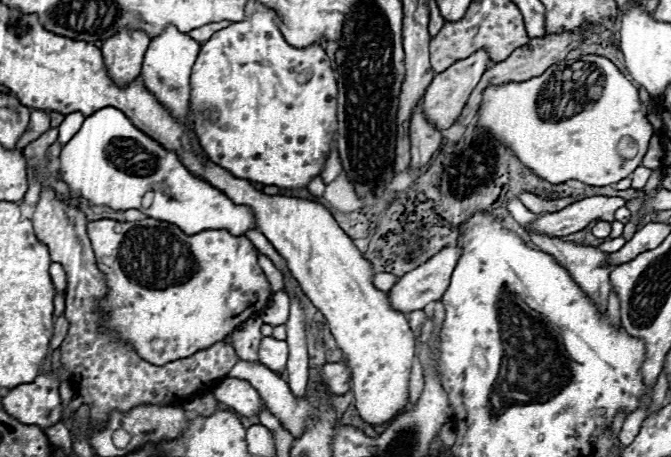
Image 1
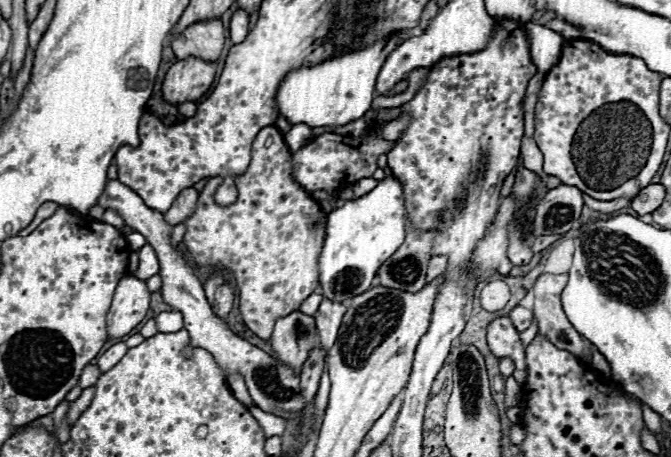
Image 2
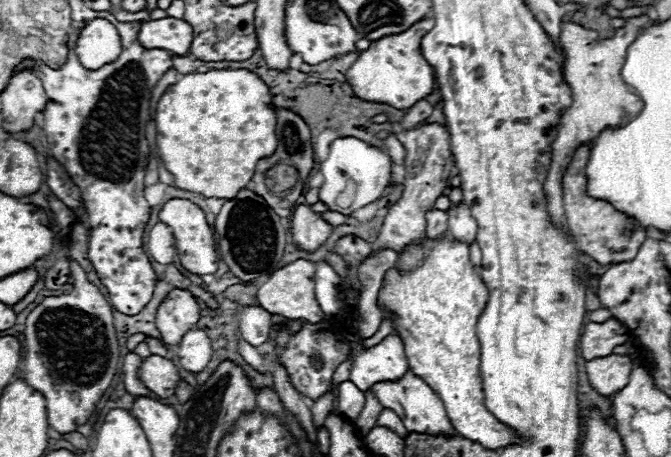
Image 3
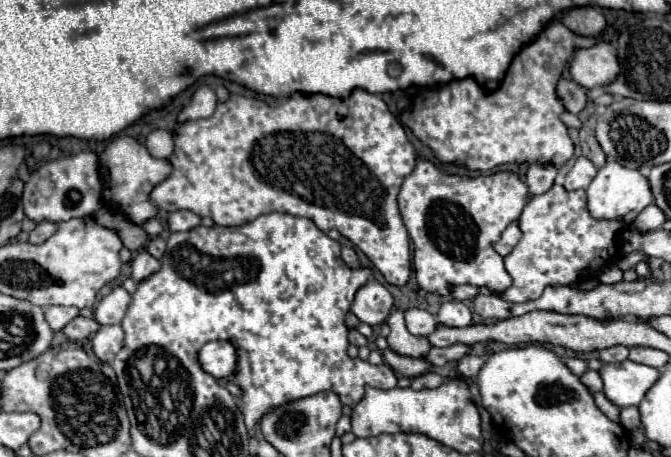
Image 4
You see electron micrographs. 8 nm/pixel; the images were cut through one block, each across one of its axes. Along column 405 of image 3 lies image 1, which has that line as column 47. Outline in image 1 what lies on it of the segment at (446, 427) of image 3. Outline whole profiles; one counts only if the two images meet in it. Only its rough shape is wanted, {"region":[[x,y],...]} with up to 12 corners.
{"region":[[56,376],[6,390],[2,408],[40,428],[60,422]]}

